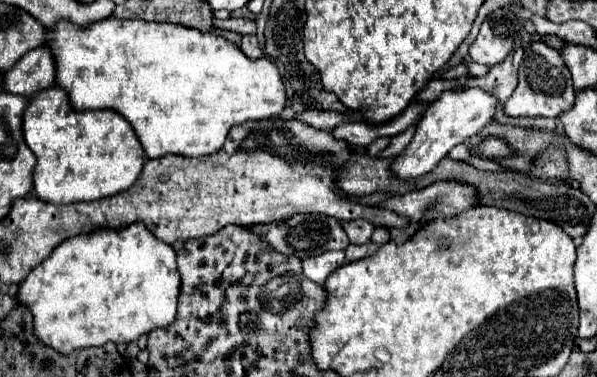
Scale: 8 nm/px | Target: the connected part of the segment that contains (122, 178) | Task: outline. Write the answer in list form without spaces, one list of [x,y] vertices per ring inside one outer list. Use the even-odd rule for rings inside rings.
[[[52,86],[36,94],[24,112],[24,138],[36,154],[34,190],[44,202],[90,202],[128,190],[142,174],[146,154],[128,124],[114,110],[76,110],[64,88]]]

